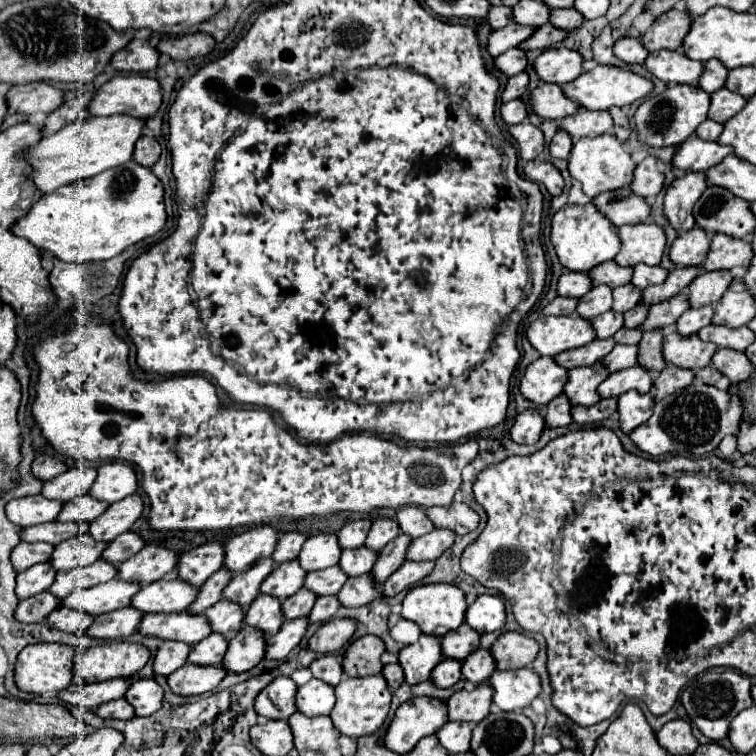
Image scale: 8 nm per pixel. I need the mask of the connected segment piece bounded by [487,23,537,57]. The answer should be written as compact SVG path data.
M509 23L503 29L495 29L489 35L489 43L487 43L487 51L491 53L491 57L497 57L501 53L505 53L511 47L519 47L523 41L527 41L533 33L537 31L537 27L529 27L529 25L519 25L519 23Z

